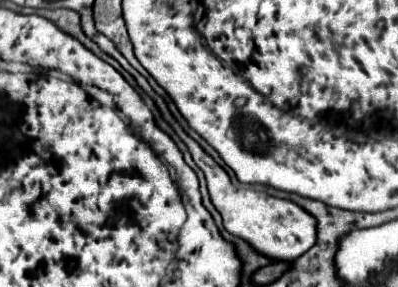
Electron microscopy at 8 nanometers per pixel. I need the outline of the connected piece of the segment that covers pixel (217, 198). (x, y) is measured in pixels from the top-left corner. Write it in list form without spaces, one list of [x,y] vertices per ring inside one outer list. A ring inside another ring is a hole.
[[[125,65],[125,69],[135,77],[135,81],[139,83],[139,87],[155,101],[155,105],[159,107],[161,115],[165,117],[165,121],[173,127],[173,131],[183,139],[183,143],[189,147],[191,155],[193,155],[193,161],[197,163],[197,167],[205,173],[205,179],[207,179],[207,187],[209,187],[209,195],[211,195],[211,203],[215,205],[215,209],[221,213],[223,217],[223,227],[245,239],[247,243],[251,243],[259,253],[267,255],[267,257],[273,257],[275,261],[277,259],[283,259],[283,261],[295,261],[297,257],[301,257],[307,249],[311,249],[311,245],[315,245],[315,239],[317,239],[317,225],[315,225],[315,217],[311,217],[311,213],[307,213],[305,209],[301,209],[299,205],[295,205],[293,201],[289,199],[277,199],[277,197],[271,197],[263,191],[253,191],[253,189],[239,189],[231,183],[229,175],[225,173],[223,167],[219,167],[215,163],[215,159],[211,155],[207,155],[201,145],[191,139],[183,127],[177,123],[177,119],[169,113],[165,101],[151,89],[151,85],[147,83],[147,79],[143,75],[139,75],[131,65]]]

